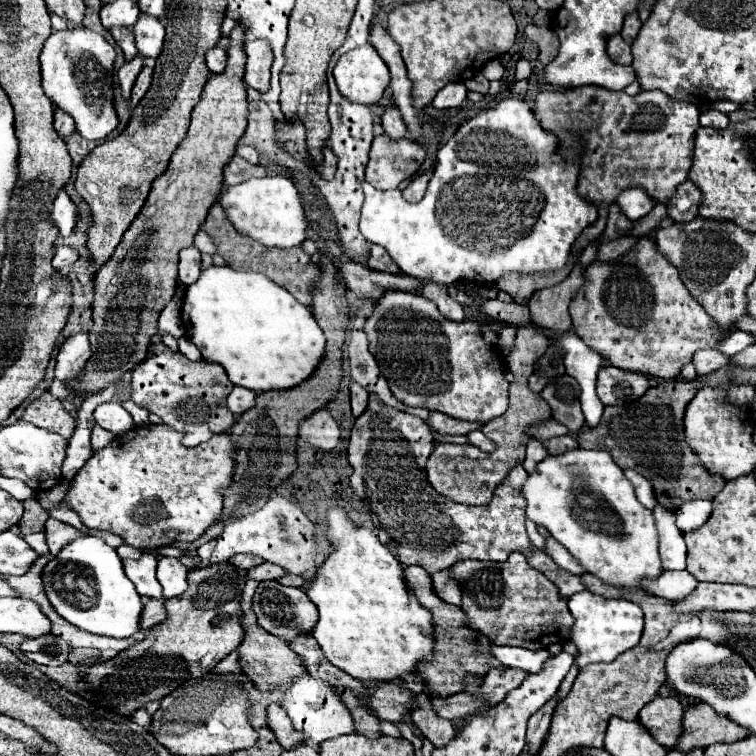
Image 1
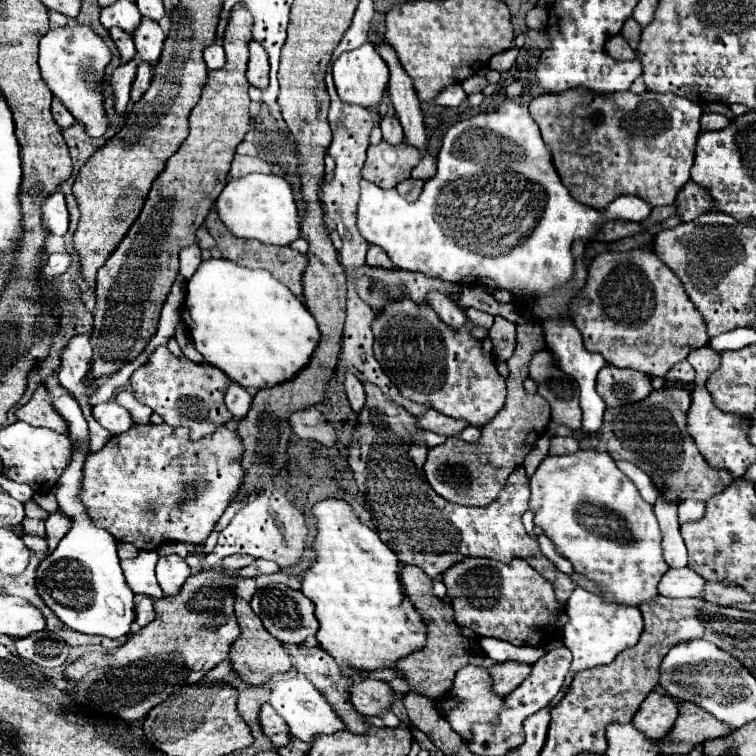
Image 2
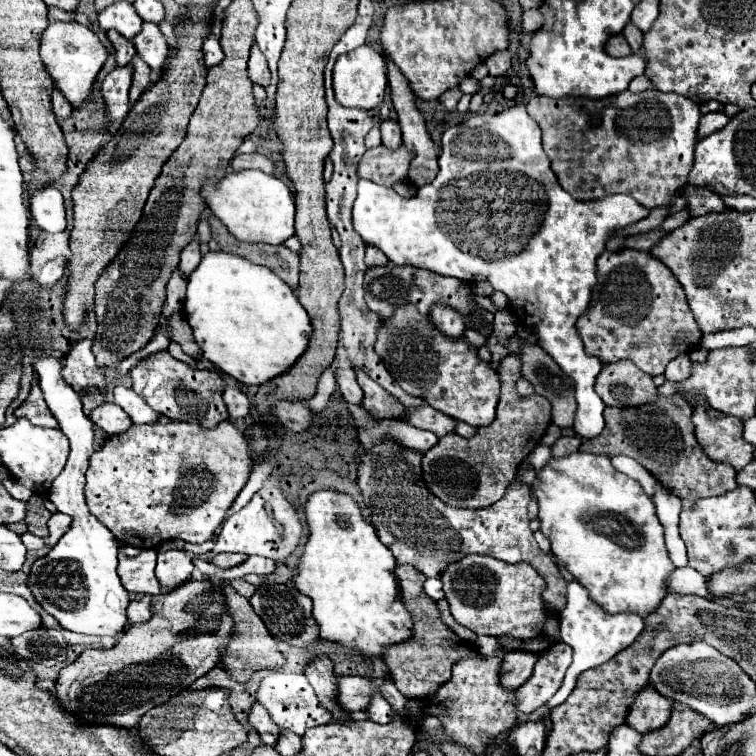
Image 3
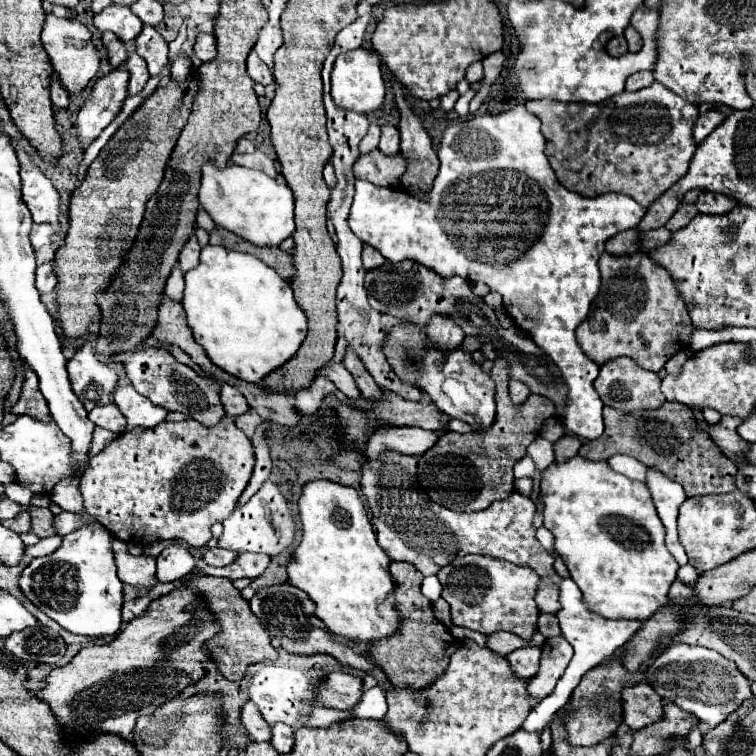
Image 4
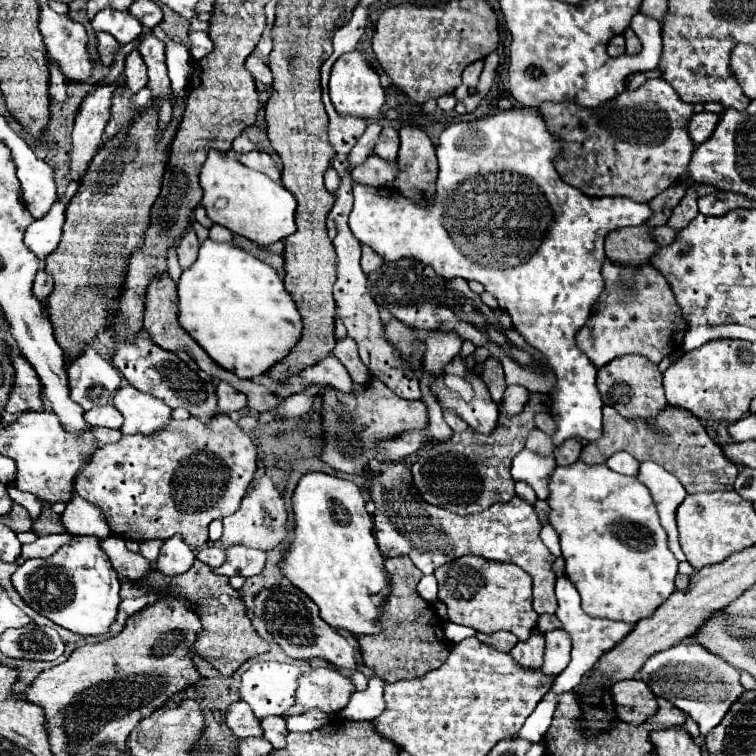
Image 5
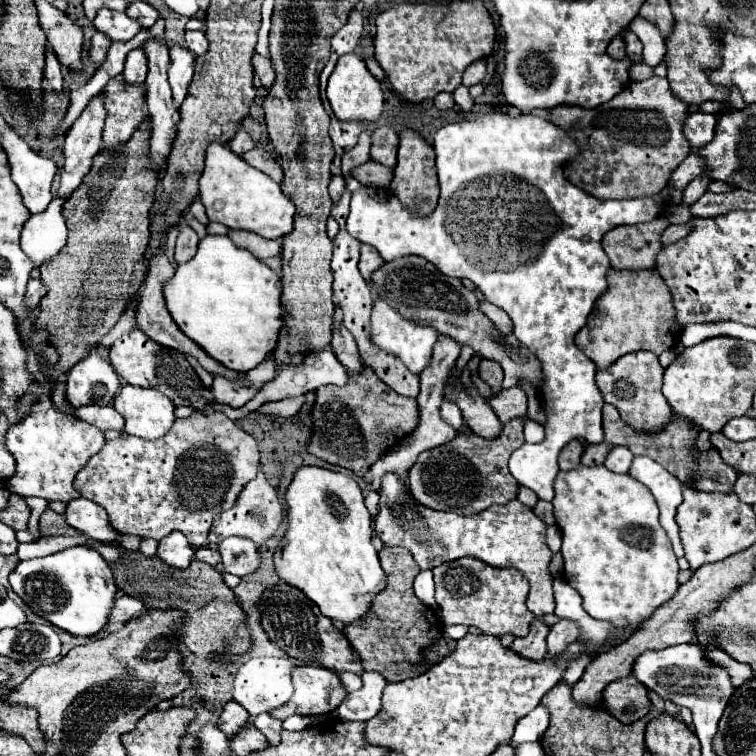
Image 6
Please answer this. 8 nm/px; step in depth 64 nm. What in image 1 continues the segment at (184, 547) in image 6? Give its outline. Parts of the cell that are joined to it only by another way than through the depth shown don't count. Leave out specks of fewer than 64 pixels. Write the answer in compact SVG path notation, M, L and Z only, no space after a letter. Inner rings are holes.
M162 558L158 562L158 582L162 584L164 600L180 596L186 590L186 576L188 568L178 558Z

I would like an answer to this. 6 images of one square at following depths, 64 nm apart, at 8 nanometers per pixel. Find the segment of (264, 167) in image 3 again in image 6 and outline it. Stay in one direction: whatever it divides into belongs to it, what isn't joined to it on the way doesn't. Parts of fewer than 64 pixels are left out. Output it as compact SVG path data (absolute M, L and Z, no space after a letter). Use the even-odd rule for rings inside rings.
M254 148L254 150L248 150L246 154L242 154L242 158L244 158L250 166L254 166L256 170L268 174L274 182L278 182L278 184L282 182L282 166L280 166L278 160L276 160L272 154L268 154L266 150Z

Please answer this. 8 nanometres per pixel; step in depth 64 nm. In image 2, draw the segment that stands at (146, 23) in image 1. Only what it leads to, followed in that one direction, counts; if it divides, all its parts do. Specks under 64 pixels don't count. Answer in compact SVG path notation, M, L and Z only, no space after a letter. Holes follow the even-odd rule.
M142 18L138 30L134 30L134 44L136 44L138 56L144 62L156 64L160 60L164 40L166 40L166 34L162 32L162 28L158 26L156 20Z

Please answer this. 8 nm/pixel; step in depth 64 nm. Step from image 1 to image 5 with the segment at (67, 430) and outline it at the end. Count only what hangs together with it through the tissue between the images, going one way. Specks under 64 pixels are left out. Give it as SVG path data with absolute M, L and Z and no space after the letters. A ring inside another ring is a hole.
M12 352L12 364L16 368L16 386L10 394L6 410L16 412L42 412L42 400L40 400L40 378L34 372L34 368L28 364L26 358L22 358L18 352Z

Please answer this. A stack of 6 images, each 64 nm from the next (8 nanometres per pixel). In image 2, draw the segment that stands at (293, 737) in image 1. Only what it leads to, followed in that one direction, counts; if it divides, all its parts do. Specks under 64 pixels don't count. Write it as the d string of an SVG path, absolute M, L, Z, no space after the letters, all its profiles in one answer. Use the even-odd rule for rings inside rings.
M264 704L260 710L260 724L264 734L274 742L274 746L286 746L286 742L290 742L290 730L286 726L286 722L282 722L282 718L278 718L278 714L272 710L272 706Z

